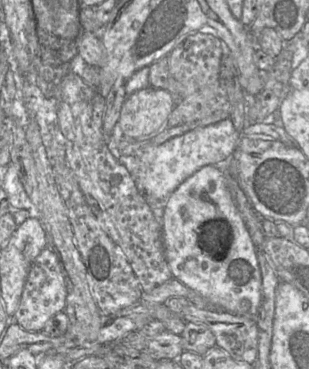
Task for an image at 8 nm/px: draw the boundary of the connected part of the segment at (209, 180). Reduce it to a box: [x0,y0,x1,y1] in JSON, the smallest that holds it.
[161,165,262,321]

